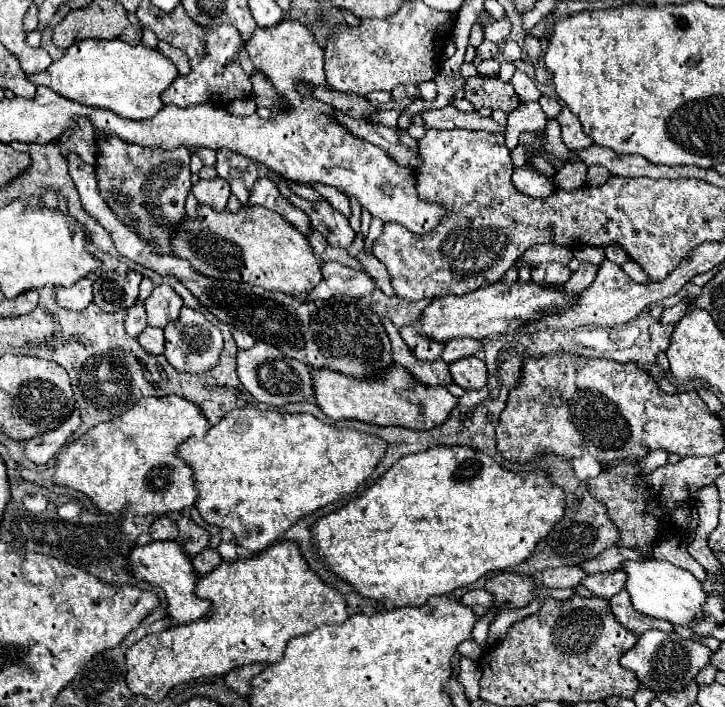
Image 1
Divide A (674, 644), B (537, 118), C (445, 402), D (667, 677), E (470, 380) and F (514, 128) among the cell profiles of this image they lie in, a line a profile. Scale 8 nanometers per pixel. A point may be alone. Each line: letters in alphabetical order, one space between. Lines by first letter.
A D
B F
C
E

